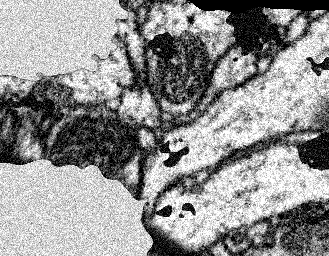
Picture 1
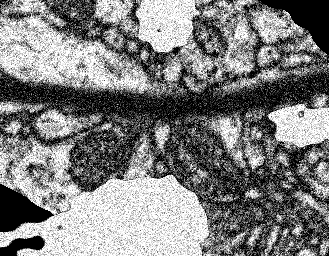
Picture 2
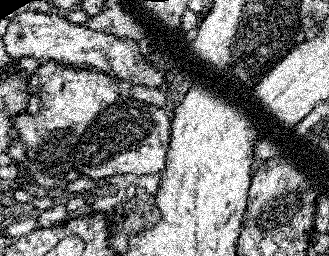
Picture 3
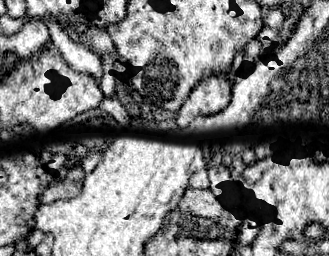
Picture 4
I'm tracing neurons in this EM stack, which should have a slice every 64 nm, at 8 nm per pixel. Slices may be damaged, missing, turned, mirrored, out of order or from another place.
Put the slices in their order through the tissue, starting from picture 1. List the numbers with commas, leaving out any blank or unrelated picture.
1, 2, 3, 4

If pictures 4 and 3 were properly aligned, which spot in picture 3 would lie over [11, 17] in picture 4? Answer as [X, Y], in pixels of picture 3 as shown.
[1, 69]

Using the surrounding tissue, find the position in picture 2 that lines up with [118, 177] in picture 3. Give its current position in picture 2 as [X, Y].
[251, 154]

